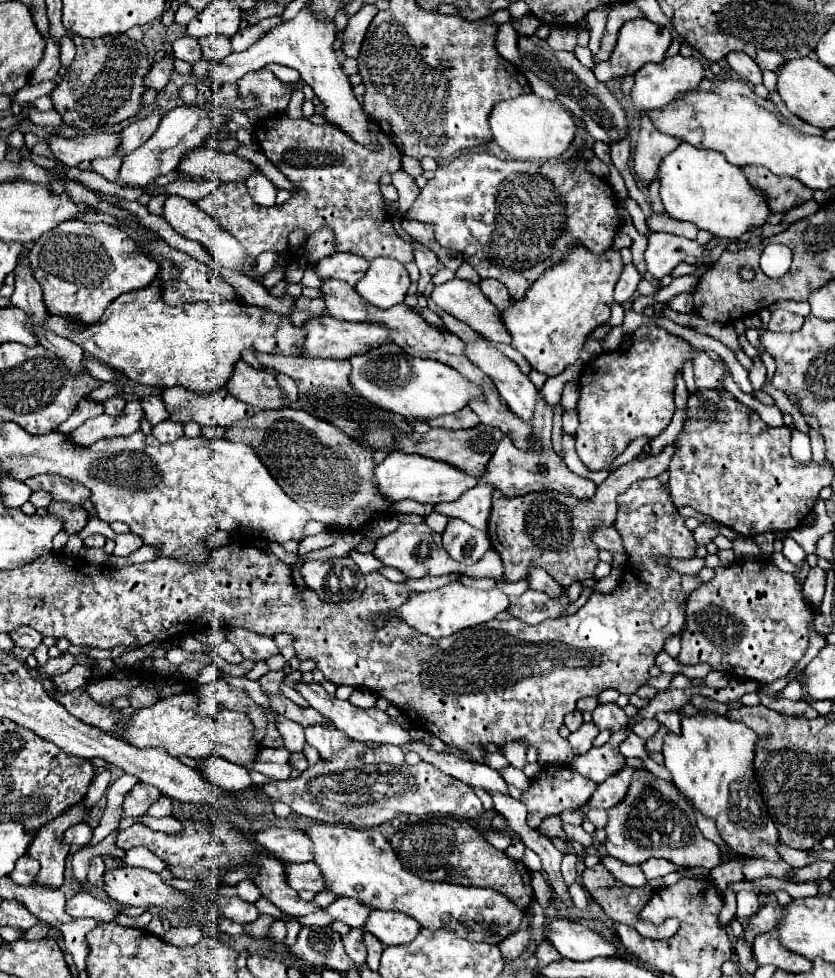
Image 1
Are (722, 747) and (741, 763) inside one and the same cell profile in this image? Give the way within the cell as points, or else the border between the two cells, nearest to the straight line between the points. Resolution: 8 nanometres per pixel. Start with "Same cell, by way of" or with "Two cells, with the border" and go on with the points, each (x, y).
Same cell, by way of (729, 759)

